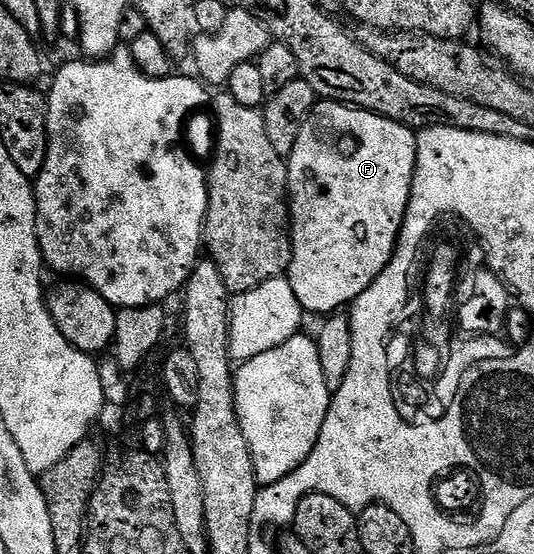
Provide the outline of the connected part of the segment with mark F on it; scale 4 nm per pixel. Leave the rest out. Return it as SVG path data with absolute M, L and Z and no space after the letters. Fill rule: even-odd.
M321 100L286 160L292 231L292 262L286 276L301 310L332 315L371 289L394 255L416 170L416 133L377 113Z

